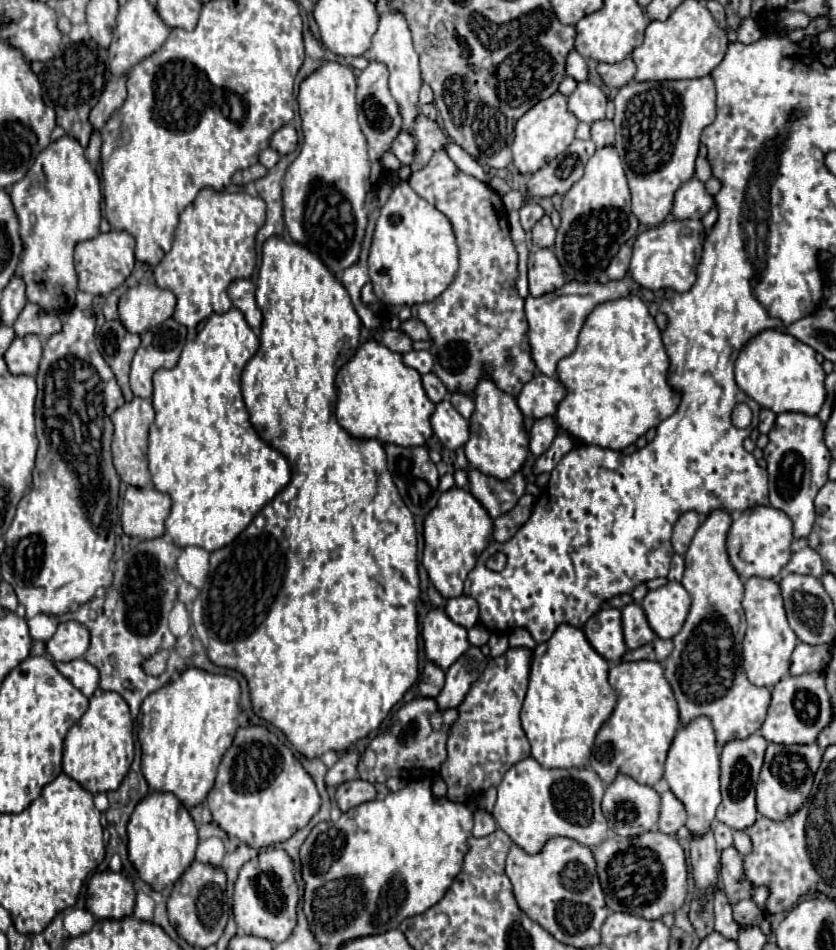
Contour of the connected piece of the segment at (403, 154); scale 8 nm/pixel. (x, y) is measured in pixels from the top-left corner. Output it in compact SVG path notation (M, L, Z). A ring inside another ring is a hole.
M402 132L402 134L398 134L398 138L394 140L392 152L396 154L396 158L398 158L402 164L410 164L410 162L414 160L416 146L418 146L416 136L414 136L412 132Z

